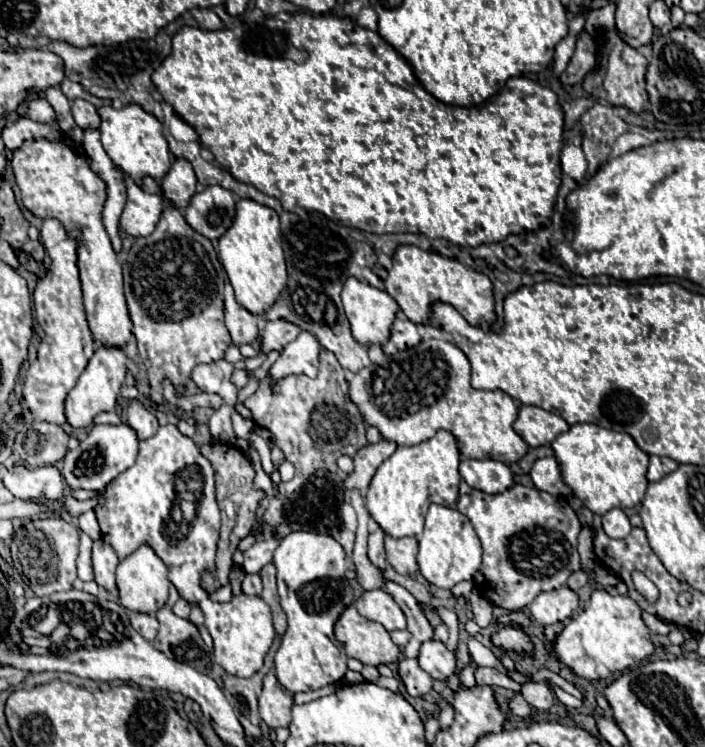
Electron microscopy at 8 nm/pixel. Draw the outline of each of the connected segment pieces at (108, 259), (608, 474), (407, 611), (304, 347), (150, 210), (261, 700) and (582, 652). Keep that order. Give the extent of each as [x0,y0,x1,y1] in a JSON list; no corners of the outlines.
[[6,137,132,347],[552,423,648,515],[384,581,434,658],[268,331,320,387],[120,171,162,237],[258,671,294,727],[554,591,654,679]]

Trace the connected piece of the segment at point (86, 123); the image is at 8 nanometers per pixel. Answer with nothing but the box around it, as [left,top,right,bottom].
[72,99,100,129]

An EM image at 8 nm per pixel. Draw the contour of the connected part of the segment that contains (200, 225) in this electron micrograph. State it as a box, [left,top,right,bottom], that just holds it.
[184,187,234,239]

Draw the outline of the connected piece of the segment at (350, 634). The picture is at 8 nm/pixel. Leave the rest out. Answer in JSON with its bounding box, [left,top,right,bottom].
[334,605,400,665]

